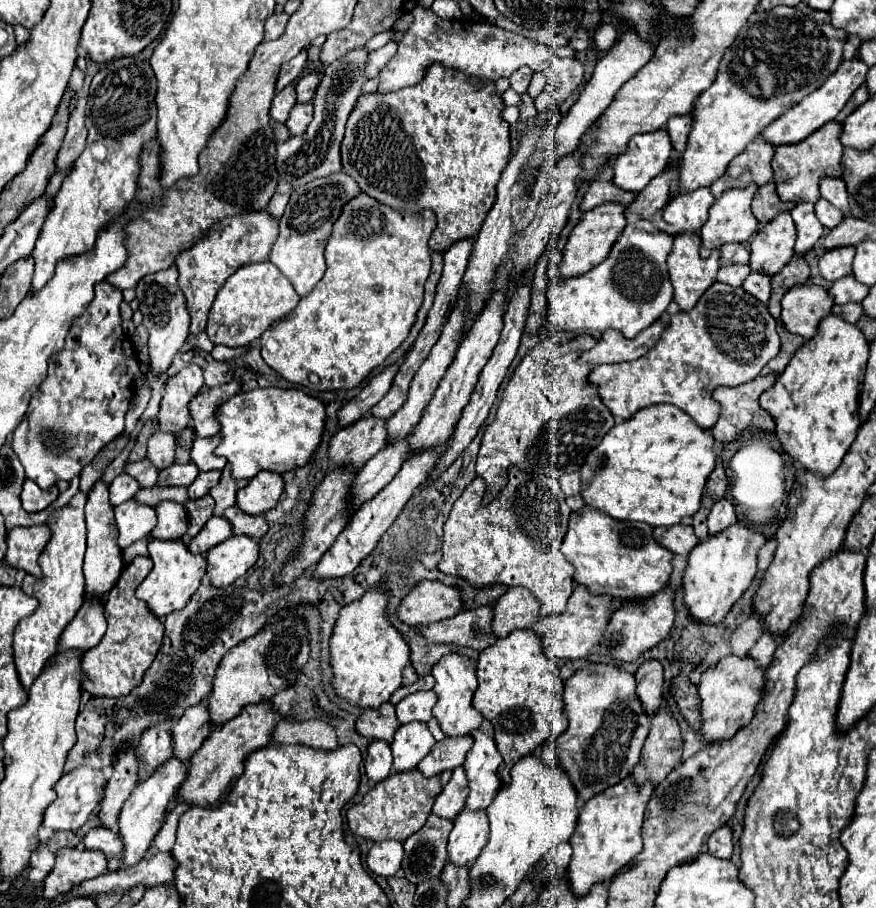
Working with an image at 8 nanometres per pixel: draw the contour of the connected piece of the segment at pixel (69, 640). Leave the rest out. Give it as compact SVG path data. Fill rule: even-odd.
M101 601L85 603L75 615L75 619L61 633L57 653L71 649L85 653L99 645L101 637L105 635L105 629L107 629L107 621L103 615L103 603Z

